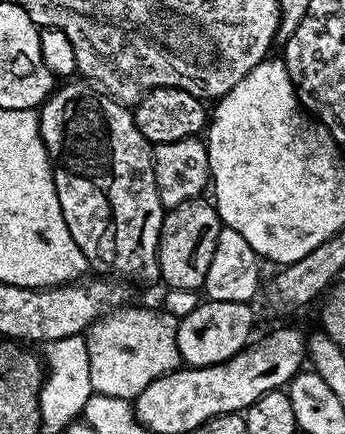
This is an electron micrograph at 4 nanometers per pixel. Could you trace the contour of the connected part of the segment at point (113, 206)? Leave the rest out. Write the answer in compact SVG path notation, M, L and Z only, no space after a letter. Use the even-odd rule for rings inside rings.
M87 81L68 82L64 87L53 89L52 93L39 107L40 135L44 141L44 147L48 153L48 158L52 162L52 179L54 188L58 192L58 204L62 208L62 216L66 220L66 228L70 228L70 236L74 236L74 244L82 248L86 256L89 267L93 271L97 270L97 275L111 276L116 280L129 280L133 278L136 282L152 282L160 278L160 229L164 223L166 207L160 203L158 188L154 180L154 168L152 167L152 146L138 132L138 124L132 119L132 110L123 102L117 102L111 94L89 84Z

